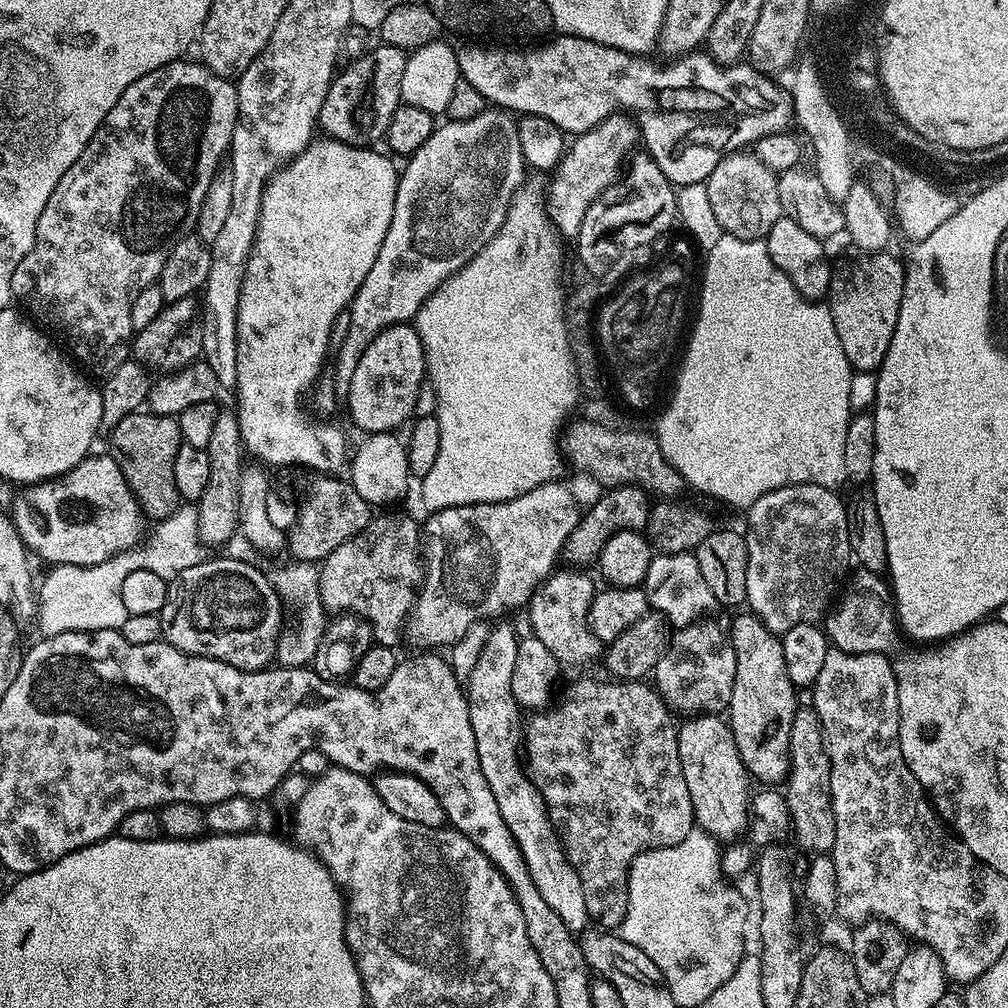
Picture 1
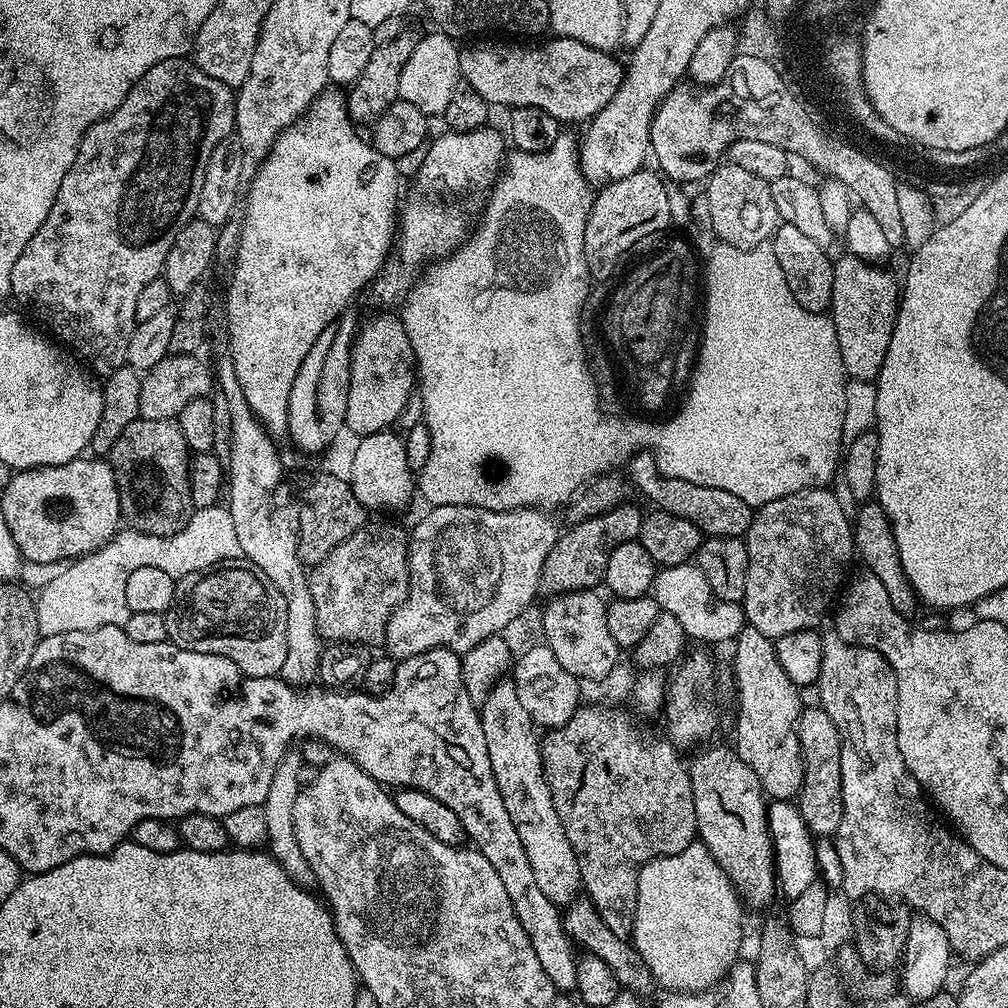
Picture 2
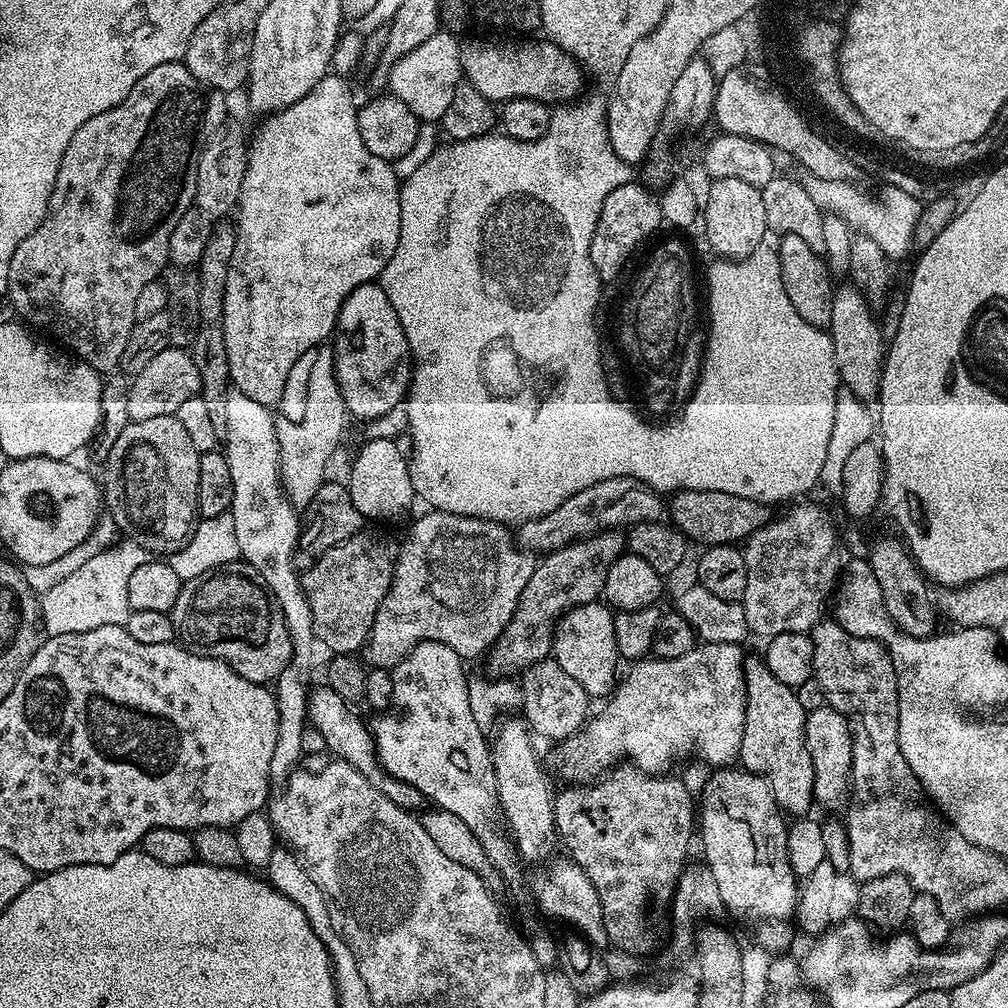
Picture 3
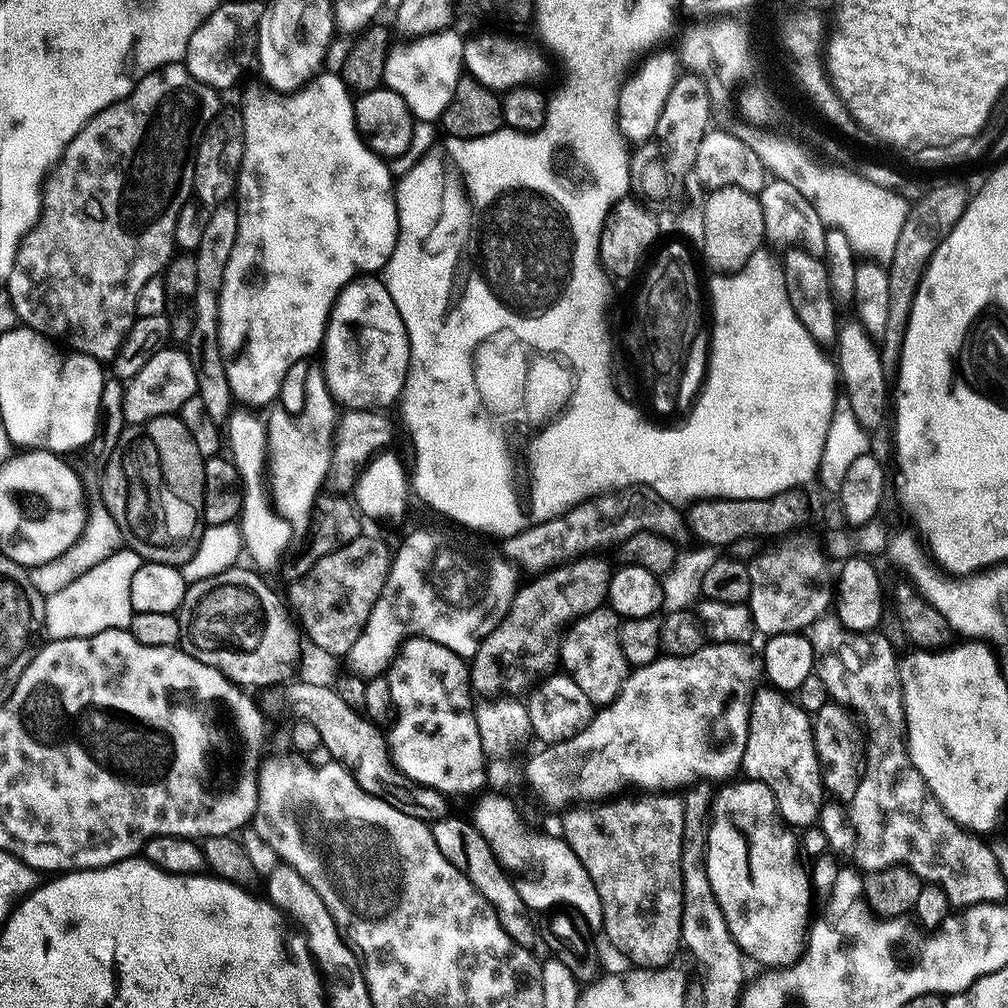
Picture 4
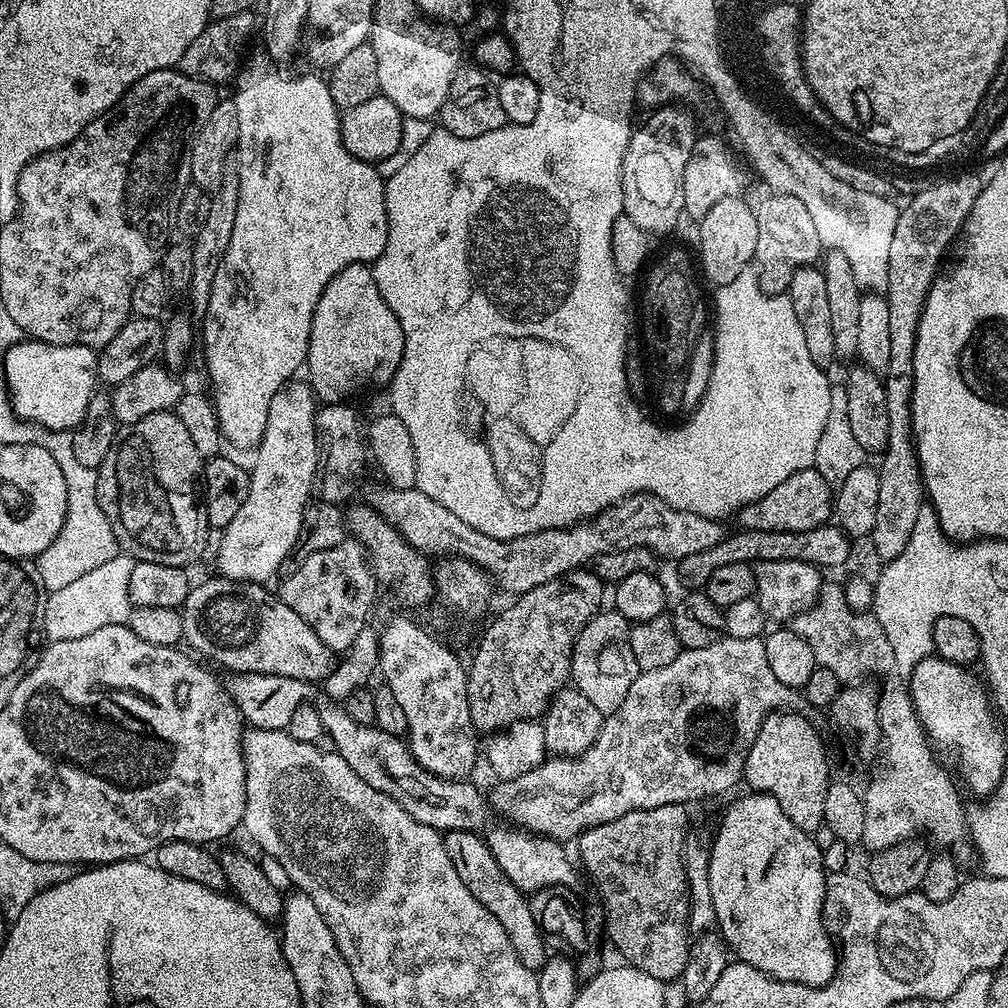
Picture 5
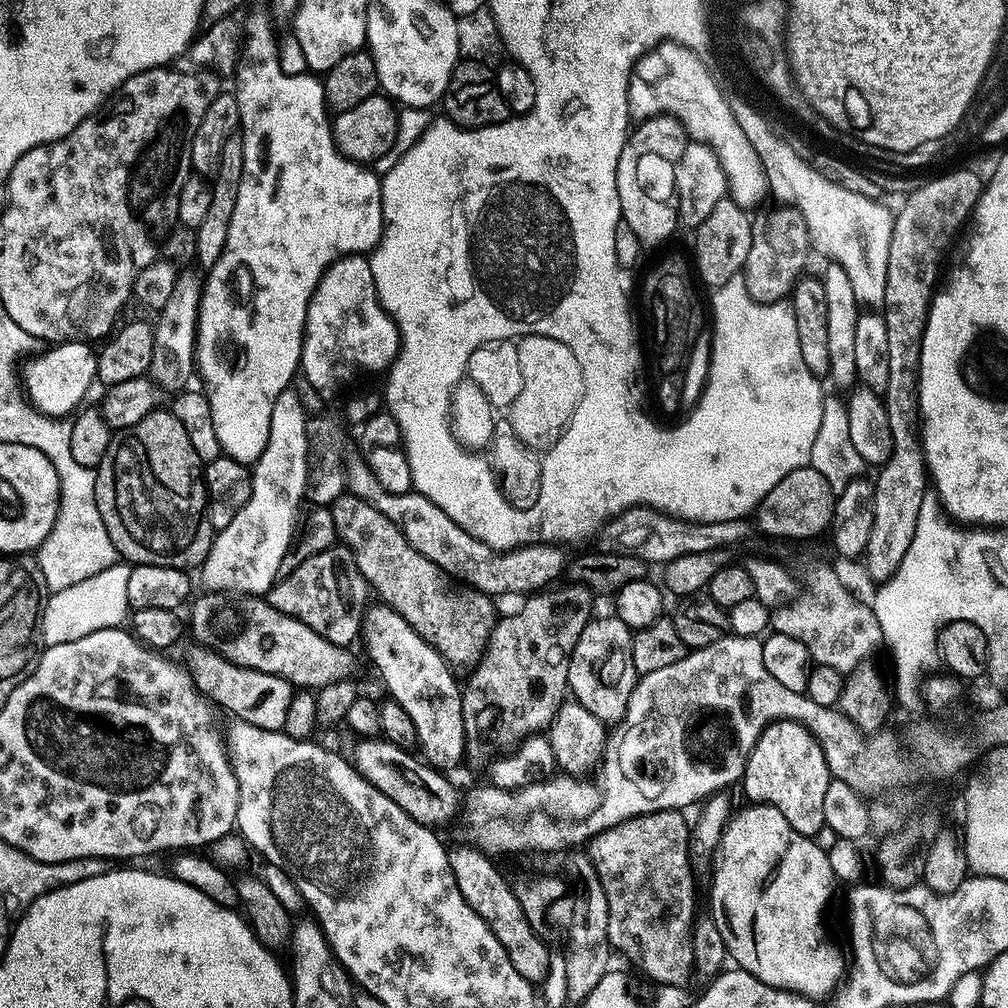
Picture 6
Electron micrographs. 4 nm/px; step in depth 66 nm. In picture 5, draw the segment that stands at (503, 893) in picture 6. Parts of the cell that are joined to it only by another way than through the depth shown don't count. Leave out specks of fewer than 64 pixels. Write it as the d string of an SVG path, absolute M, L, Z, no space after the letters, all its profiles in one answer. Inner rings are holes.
M460 829L445 833L444 849L451 865L478 902L485 905L510 938L515 953L528 969L538 972L544 967L548 957L548 944L543 936L535 911L531 910L527 895L520 892L497 864L496 856L486 840L482 840L475 831Z

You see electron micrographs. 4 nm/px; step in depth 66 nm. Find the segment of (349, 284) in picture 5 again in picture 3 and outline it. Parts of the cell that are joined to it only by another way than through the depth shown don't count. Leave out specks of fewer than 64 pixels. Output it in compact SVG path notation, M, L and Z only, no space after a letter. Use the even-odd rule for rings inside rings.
M379 283L358 286L346 298L340 307L340 317L336 319L334 340L336 336L336 377L340 387L340 397L344 401L347 415L357 416L362 422L369 422L387 416L394 406L398 406L408 395L412 383L412 352L408 349L408 339L398 322L398 314Z

